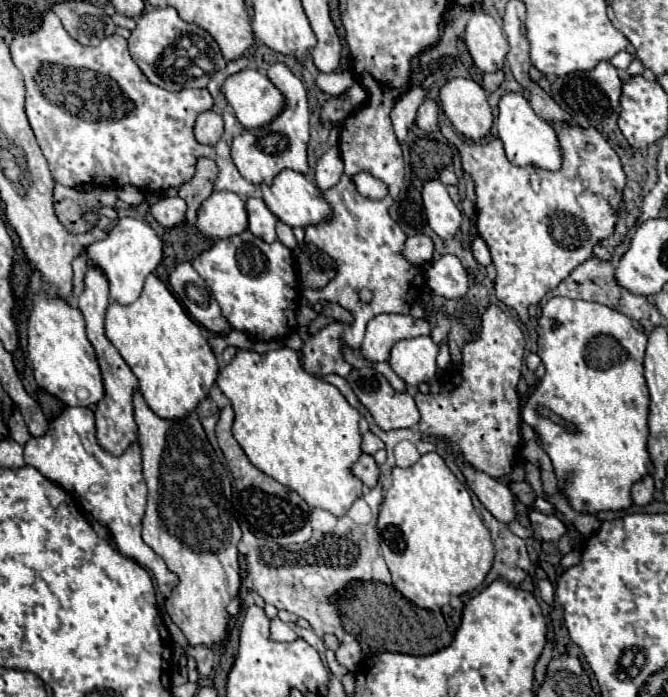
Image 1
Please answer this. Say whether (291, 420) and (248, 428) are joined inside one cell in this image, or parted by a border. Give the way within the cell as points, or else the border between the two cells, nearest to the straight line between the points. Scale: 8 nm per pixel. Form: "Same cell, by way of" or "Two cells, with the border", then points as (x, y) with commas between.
Same cell, by way of (268, 422)

